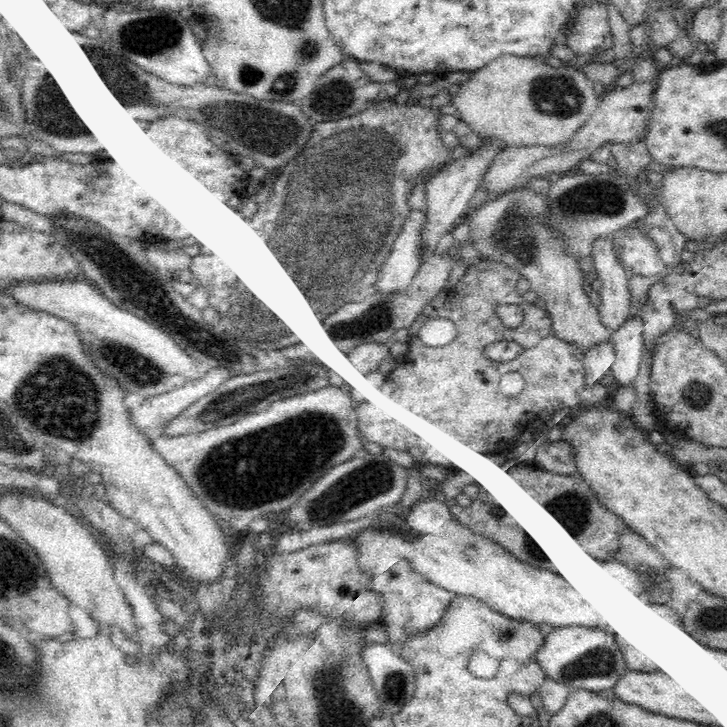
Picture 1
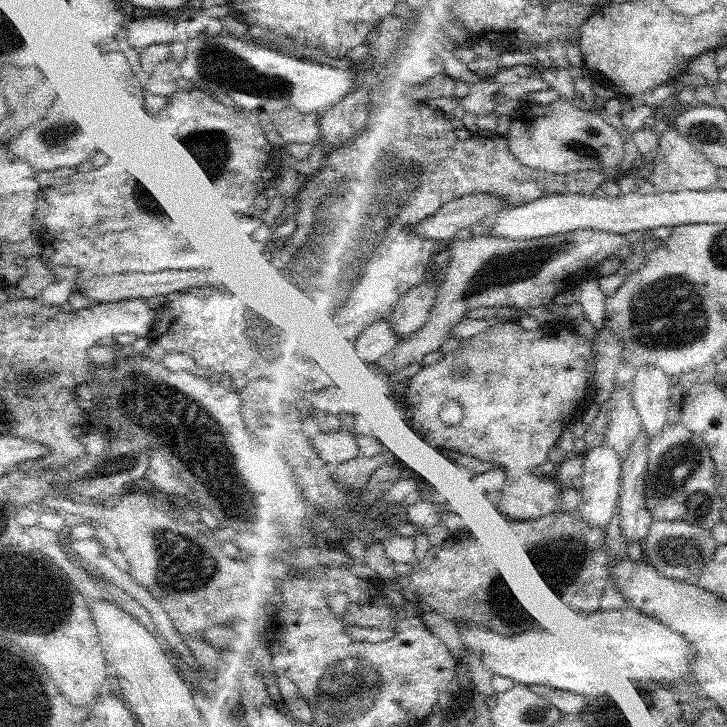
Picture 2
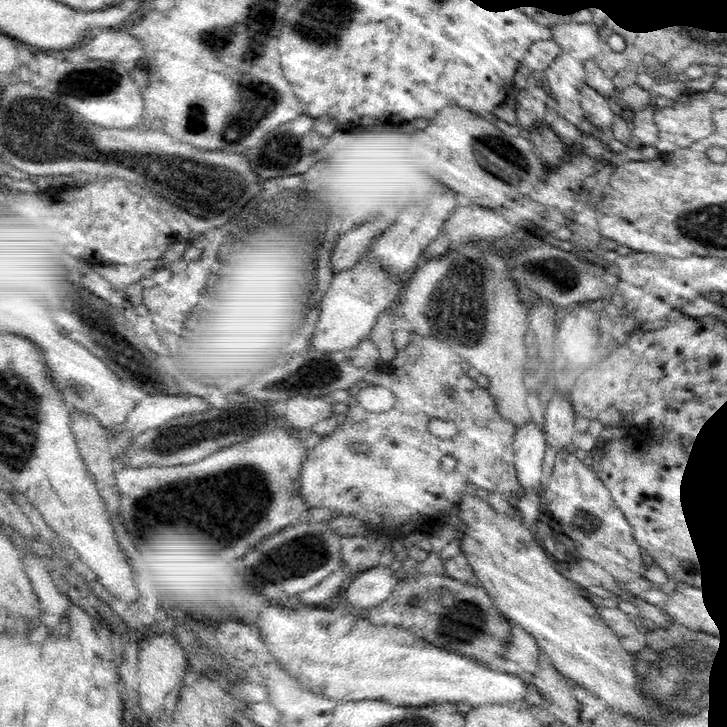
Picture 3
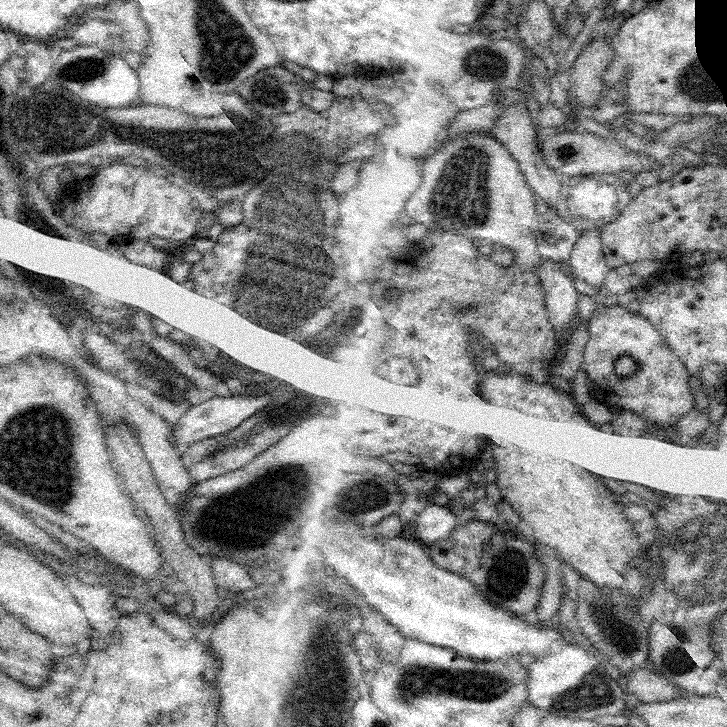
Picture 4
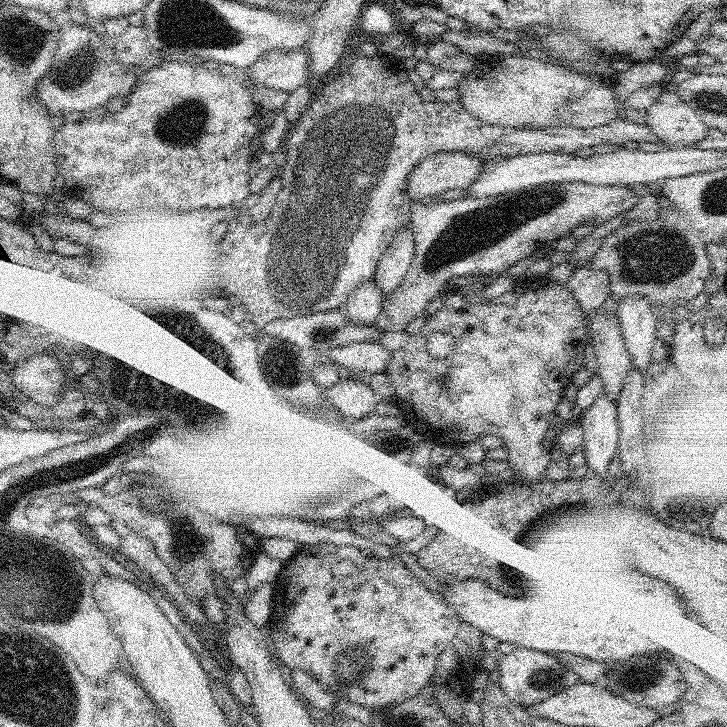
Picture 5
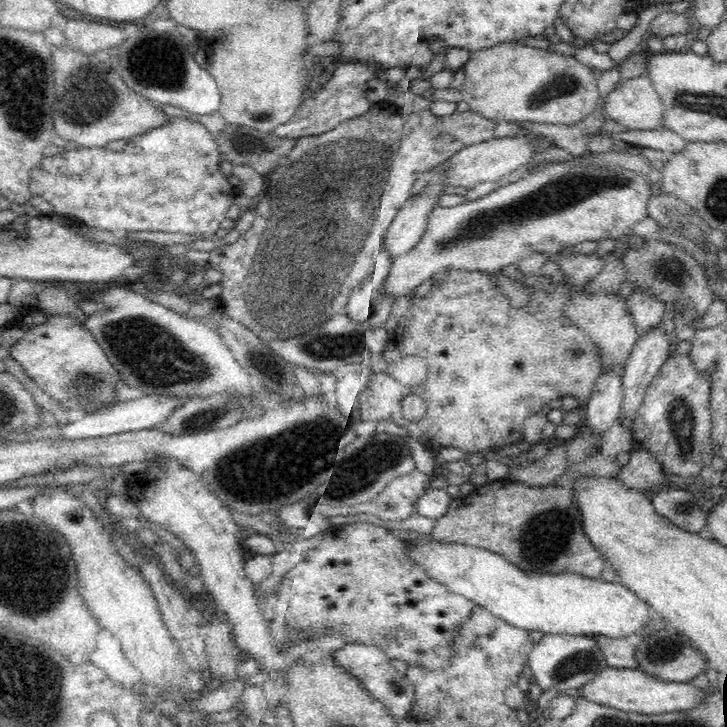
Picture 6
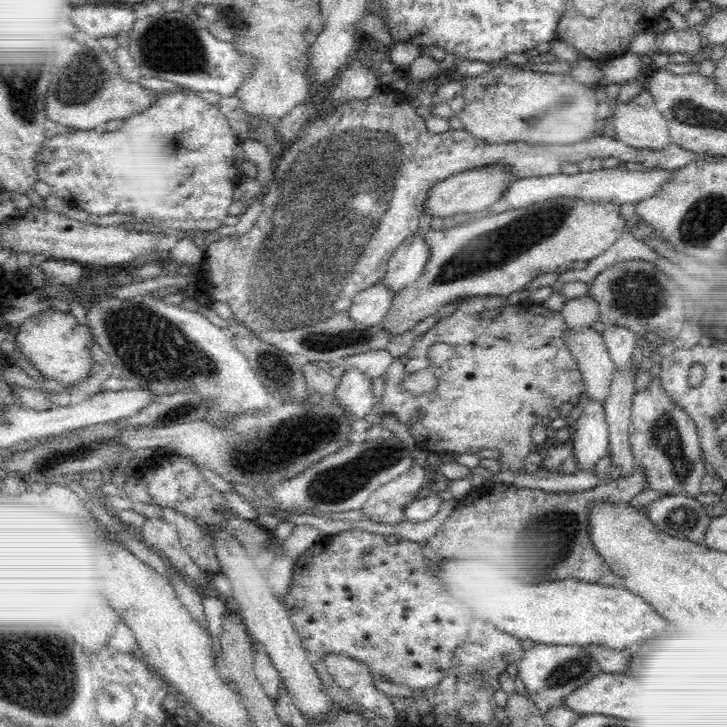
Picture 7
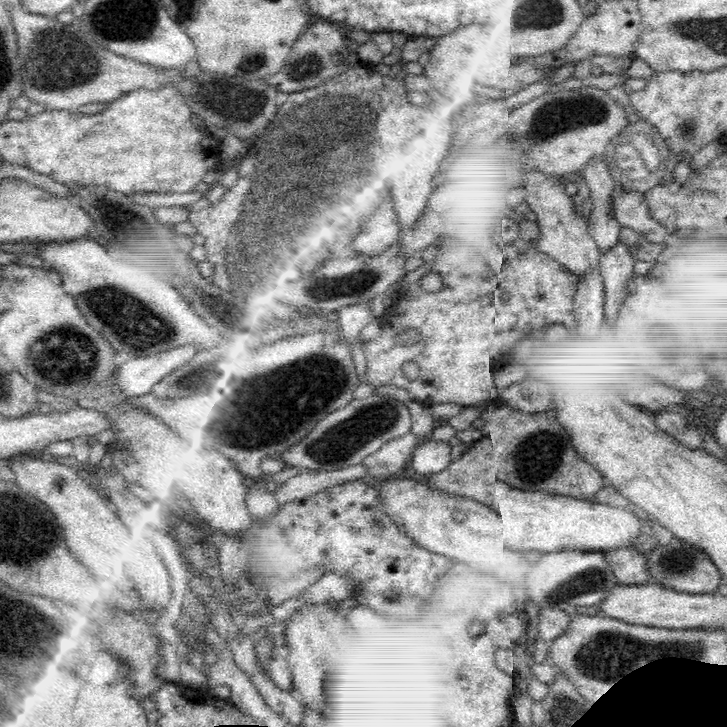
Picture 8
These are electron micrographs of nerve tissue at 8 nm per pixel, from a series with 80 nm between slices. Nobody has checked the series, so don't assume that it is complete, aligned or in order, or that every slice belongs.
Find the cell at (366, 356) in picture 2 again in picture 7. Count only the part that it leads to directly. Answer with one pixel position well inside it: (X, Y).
(369, 308)

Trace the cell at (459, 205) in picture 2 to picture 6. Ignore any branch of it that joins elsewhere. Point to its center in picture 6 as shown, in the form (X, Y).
(484, 163)

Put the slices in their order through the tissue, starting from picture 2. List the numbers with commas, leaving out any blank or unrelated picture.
2, 5, 7, 6, 8, 1, 3, 4

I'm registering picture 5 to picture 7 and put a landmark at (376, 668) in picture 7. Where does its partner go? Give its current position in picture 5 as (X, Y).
(350, 682)

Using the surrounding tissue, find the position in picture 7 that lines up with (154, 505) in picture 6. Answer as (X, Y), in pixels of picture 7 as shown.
(156, 490)

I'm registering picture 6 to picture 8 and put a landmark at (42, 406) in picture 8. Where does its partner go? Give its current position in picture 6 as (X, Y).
(64, 432)

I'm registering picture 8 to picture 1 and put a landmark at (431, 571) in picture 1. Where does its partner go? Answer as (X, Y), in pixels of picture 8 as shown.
(419, 536)

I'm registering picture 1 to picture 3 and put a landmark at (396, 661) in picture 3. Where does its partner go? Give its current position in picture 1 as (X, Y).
(492, 565)

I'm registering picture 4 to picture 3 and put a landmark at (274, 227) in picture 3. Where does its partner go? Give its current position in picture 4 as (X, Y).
(279, 163)

